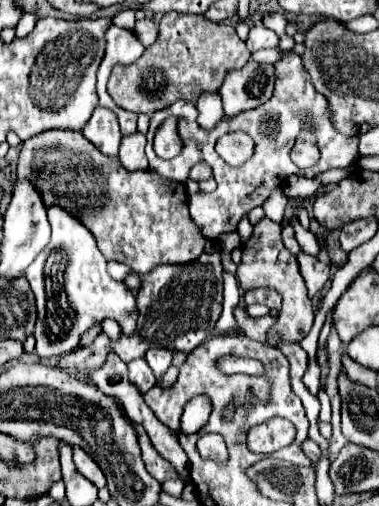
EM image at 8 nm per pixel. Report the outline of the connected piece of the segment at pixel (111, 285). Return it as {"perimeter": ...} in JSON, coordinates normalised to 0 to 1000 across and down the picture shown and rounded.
{"perimeter":[[[145,403],[124,411],[124,423],[140,451],[135,474],[66,538],[98,593],[92,696],[108,708],[182,700],[208,684],[214,660],[245,640],[266,640],[277,628],[298,628],[330,660],[346,660],[361,640],[351,577],[325,557],[288,545],[282,514],[266,506],[251,470],[219,439]]]}

